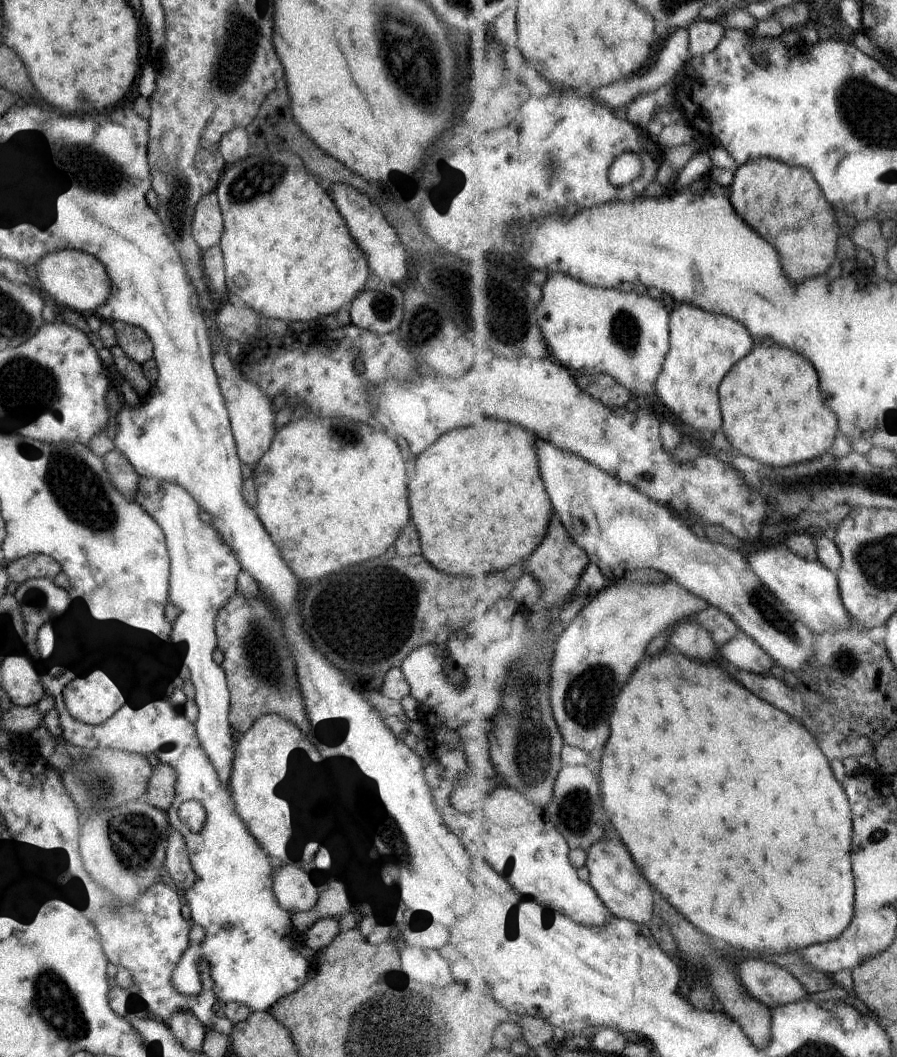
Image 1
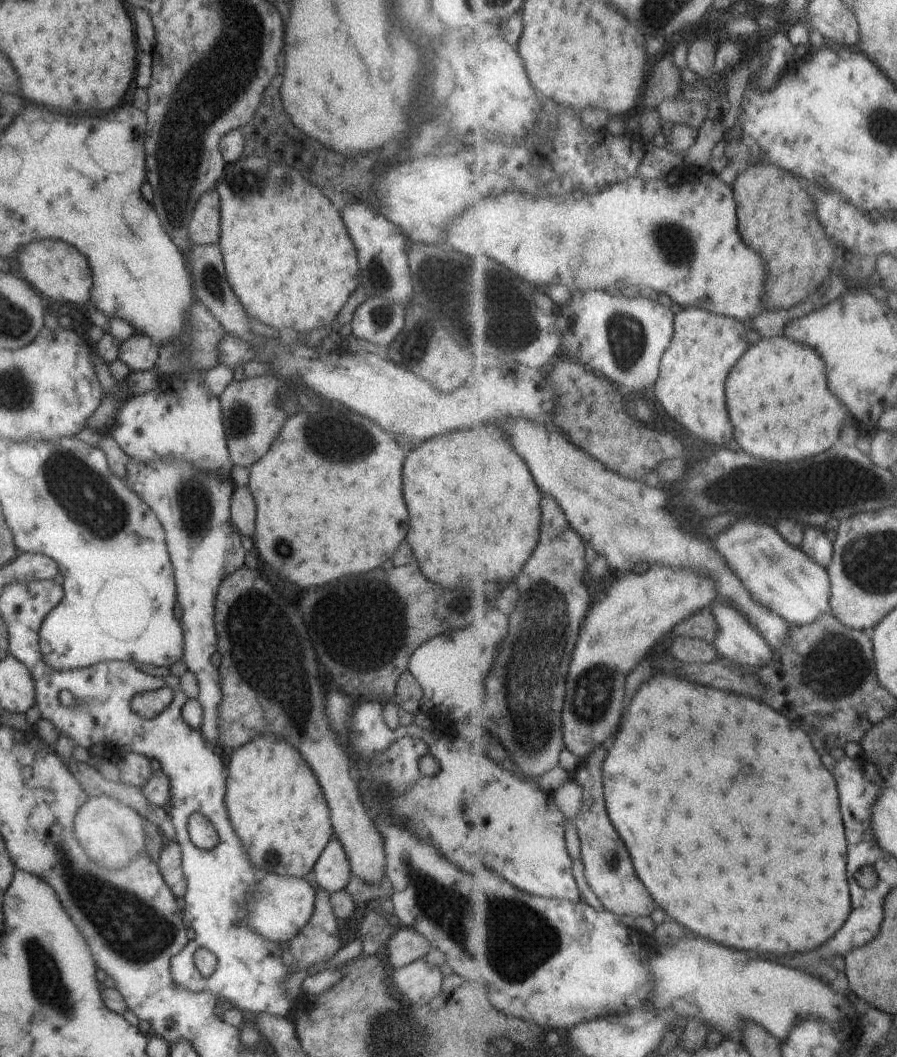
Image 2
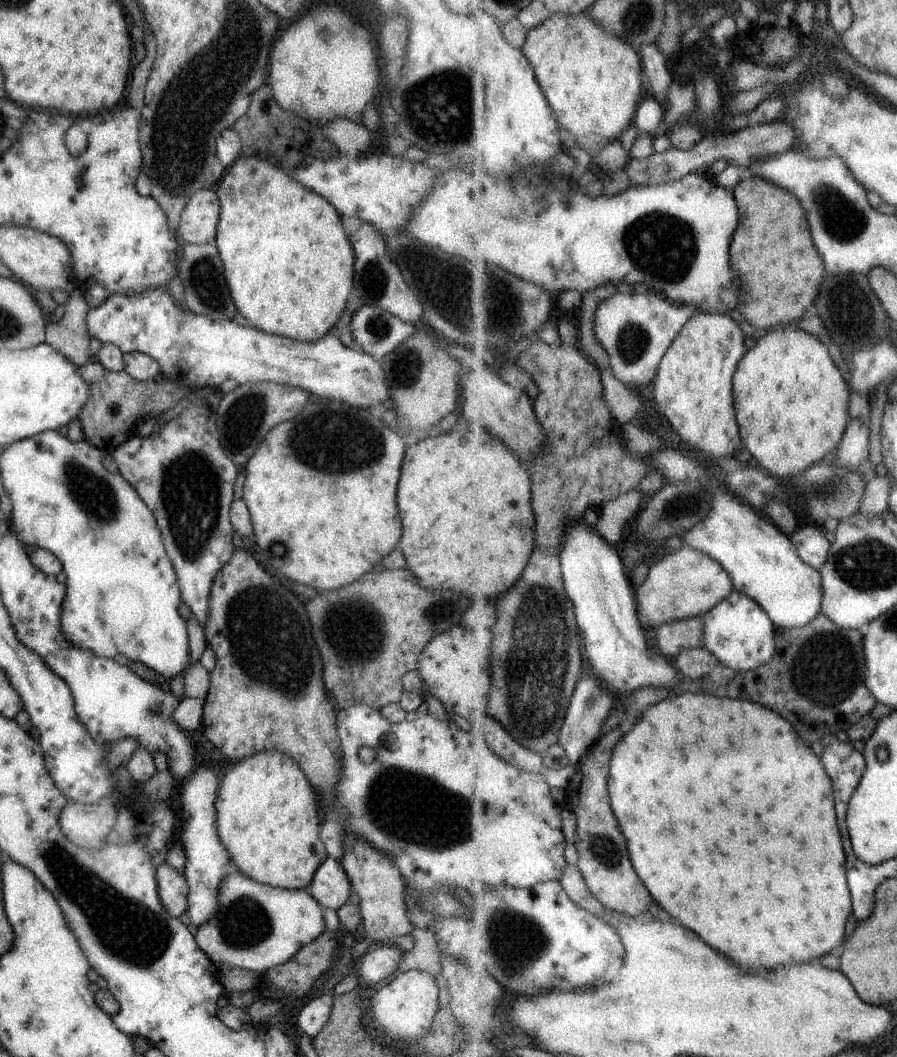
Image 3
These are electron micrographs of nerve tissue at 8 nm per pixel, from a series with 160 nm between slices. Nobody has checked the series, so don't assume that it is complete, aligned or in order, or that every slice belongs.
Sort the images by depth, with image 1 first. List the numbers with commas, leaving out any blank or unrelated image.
1, 2, 3

